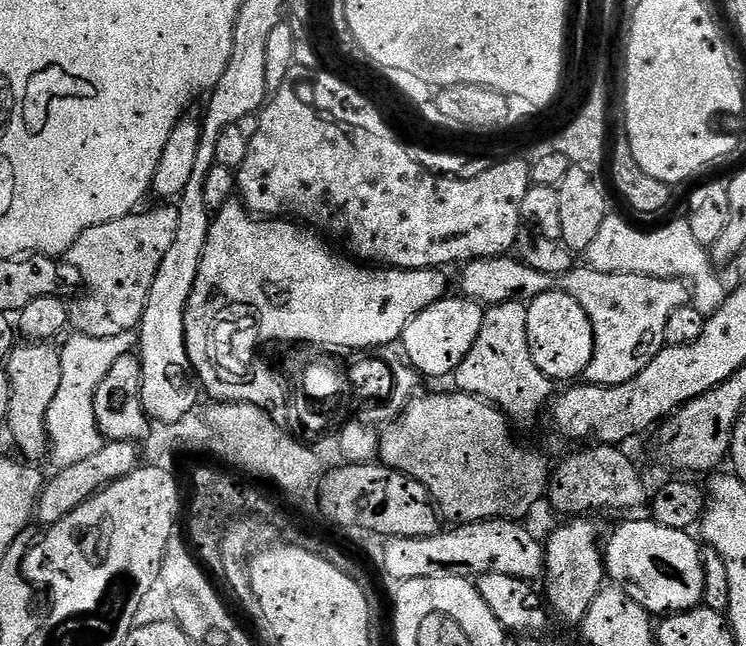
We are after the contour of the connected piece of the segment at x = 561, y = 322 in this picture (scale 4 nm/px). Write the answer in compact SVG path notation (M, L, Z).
M546 290L528 304L528 345L534 358L534 366L538 366L538 370L542 370L542 374L546 374L549 380L575 381L583 377L586 366L590 366L590 358L594 354L594 330L586 310L582 310L582 306L578 306L578 302L574 302L574 298L570 298L564 292Z

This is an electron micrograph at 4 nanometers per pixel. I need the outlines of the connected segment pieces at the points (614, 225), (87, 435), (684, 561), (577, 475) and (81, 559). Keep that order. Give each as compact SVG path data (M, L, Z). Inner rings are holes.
M609 214L598 229L594 242L590 242L586 264L599 272L621 272L663 280L683 280L690 285L694 293L696 309L703 312L705 317L709 317L720 309L729 293L729 289L724 288L723 282L720 281L711 258L713 259L706 245L694 238L687 219L672 220L657 232L643 232L642 229L627 224L622 217Z
M135 331L118 334L114 338L90 338L72 334L59 349L62 362L62 382L58 385L58 394L54 394L54 402L50 402L48 411L48 438L50 441L50 460L56 463L57 469L74 466L74 462L83 462L90 454L98 454L105 444L100 435L100 427L94 414L94 394L101 391L100 383L106 374L110 374L110 366L118 362L127 352L137 347L138 336Z
M628 520L609 536L607 533L602 544L607 579L656 618L676 616L679 612L701 607L704 602L701 541L683 532L680 529L683 527L652 520Z
M597 443L596 448L584 448L568 456L560 465L555 465L548 482L547 503L552 503L560 512L568 514L592 514L603 508L620 512L623 508L636 508L644 500L644 480L636 464L620 452L619 447Z
M149 466L135 468L126 478L106 485L103 492L82 502L78 510L66 514L66 518L51 525L45 531L48 533L37 539L36 545L24 559L24 576L29 585L40 580L40 584L52 587L52 596L56 596L56 616L72 616L72 612L92 608L116 572L132 572L132 576L136 576L136 580L140 580L149 593L157 587L165 553L170 548L168 539L176 528L176 515L182 512L182 492L180 496L180 488L174 477L172 472Z

